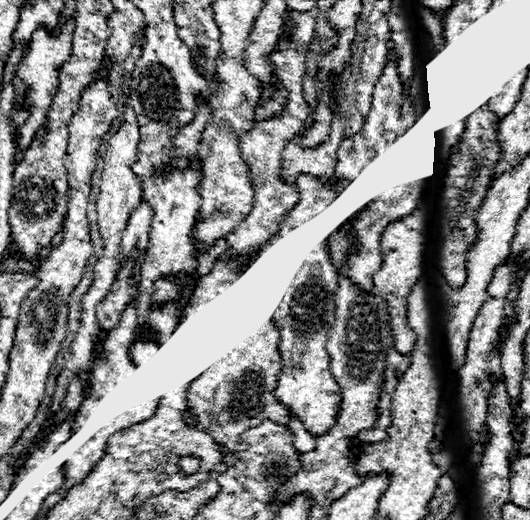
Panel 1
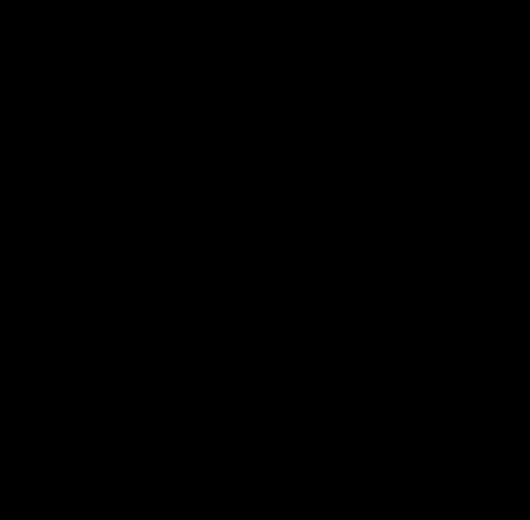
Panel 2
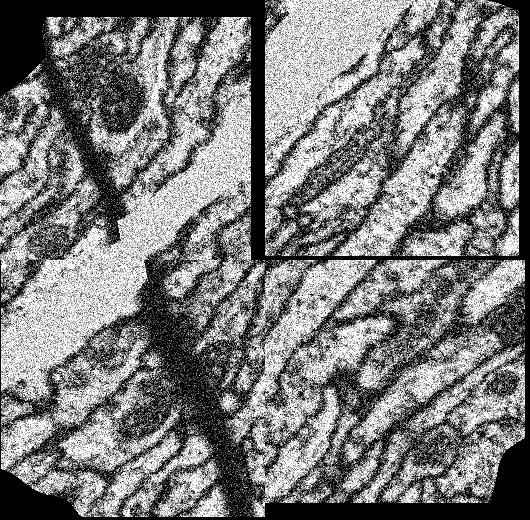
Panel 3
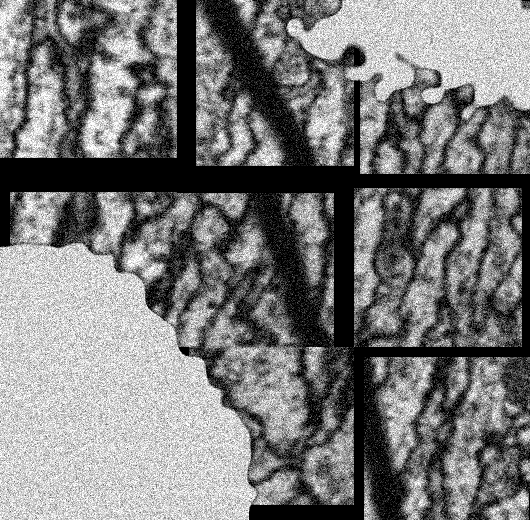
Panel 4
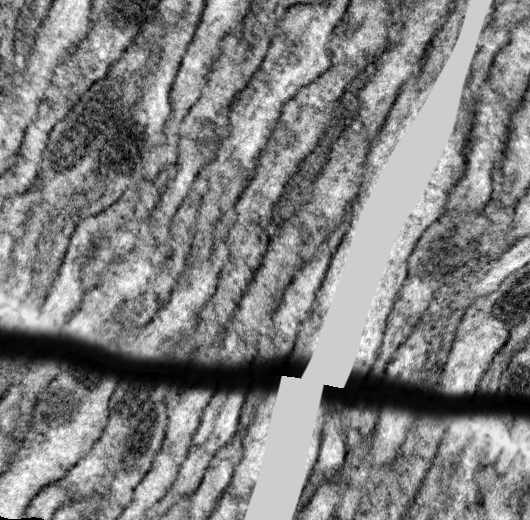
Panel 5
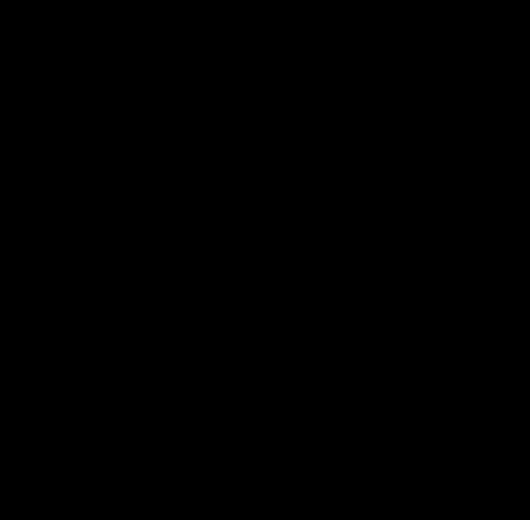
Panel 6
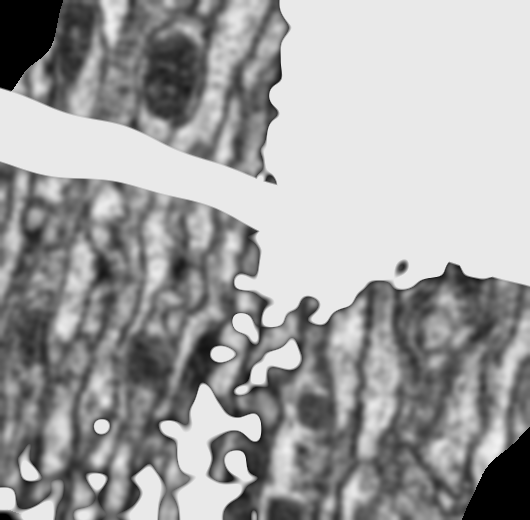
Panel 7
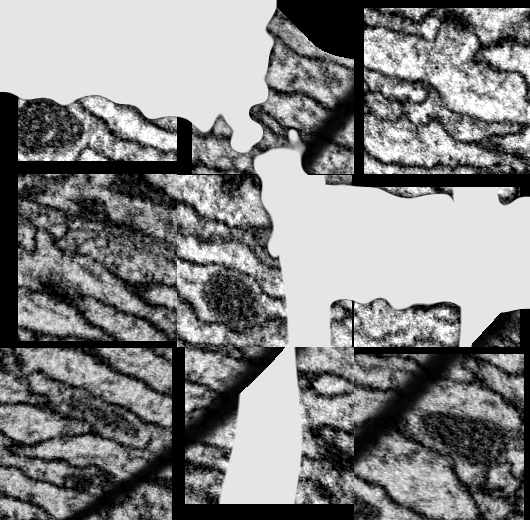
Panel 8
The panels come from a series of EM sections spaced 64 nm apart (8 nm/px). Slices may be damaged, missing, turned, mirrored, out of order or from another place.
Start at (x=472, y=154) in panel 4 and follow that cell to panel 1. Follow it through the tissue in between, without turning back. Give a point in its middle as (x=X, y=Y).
(x=520, y=129)

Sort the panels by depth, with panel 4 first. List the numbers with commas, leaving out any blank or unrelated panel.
4, 8, 1, 3, 5, 7

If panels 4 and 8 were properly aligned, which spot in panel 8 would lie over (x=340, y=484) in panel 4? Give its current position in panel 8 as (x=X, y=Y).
(x=466, y=63)

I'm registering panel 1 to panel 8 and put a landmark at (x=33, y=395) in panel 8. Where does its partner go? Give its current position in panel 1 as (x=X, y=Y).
(x=489, y=124)

